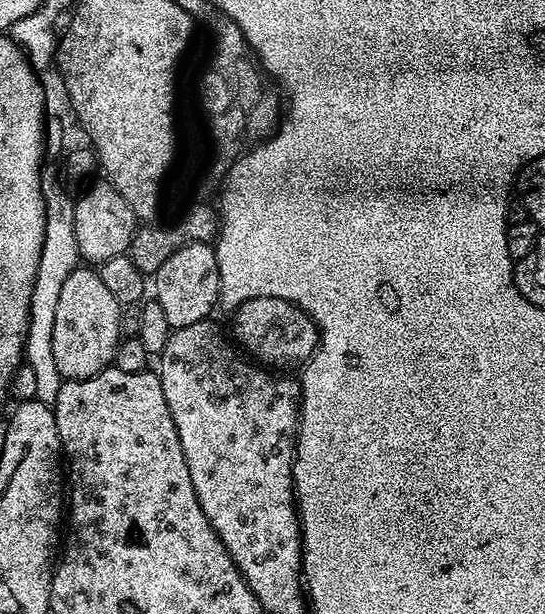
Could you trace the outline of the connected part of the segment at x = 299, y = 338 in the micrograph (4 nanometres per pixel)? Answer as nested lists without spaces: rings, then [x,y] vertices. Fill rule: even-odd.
[[[261,296],[253,300],[245,300],[245,304],[234,307],[233,314],[235,314],[236,338],[234,341],[252,359],[262,360],[264,363],[276,362],[279,366],[297,365],[298,367],[306,363],[307,359],[319,349],[319,330],[315,322],[304,310],[297,308],[289,300]]]

